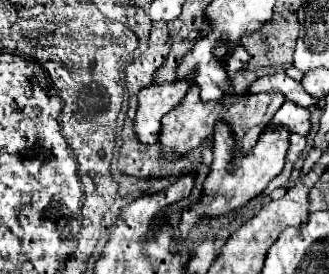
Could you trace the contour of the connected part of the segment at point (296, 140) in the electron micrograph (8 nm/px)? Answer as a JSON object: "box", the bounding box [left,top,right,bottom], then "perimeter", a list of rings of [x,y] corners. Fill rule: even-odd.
{"box":[286,134,305,163],"perimeter":[[[291,134],[291,136],[289,136],[289,150],[286,159],[295,163],[301,157],[303,148],[305,148],[305,136]]]}

